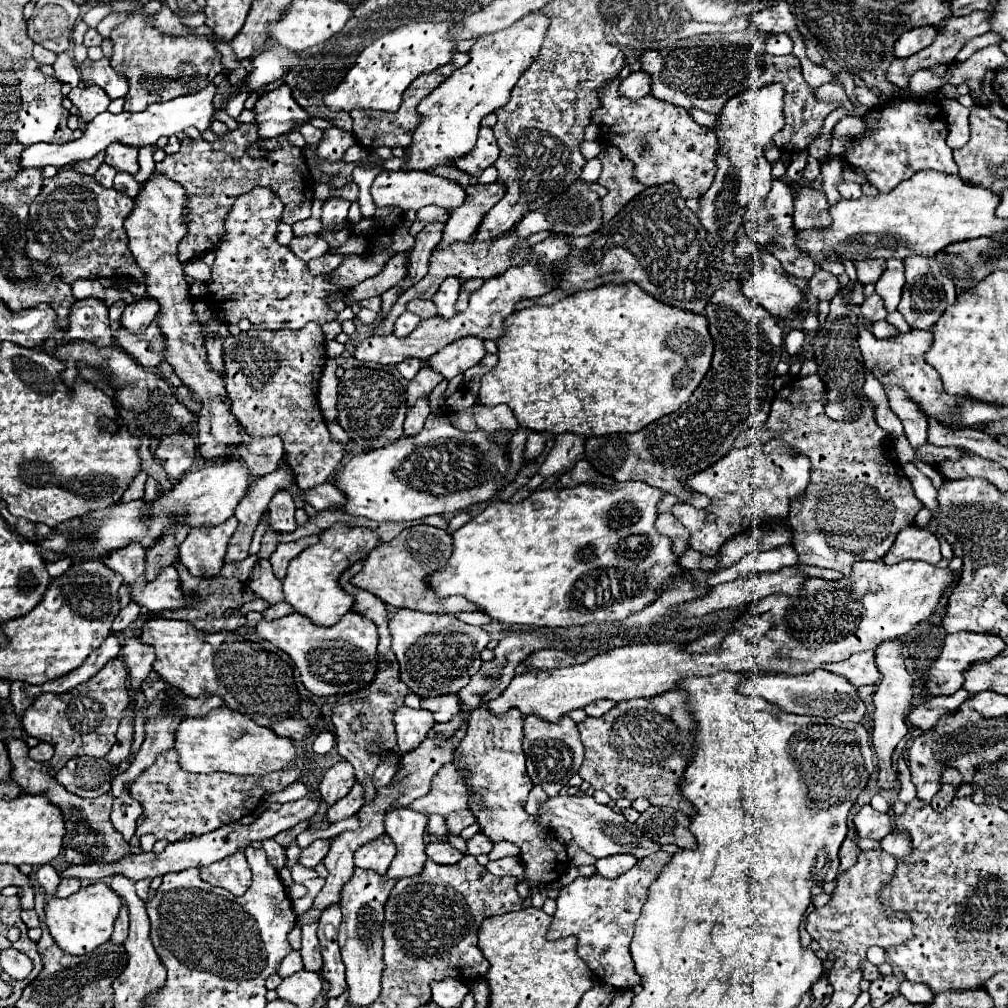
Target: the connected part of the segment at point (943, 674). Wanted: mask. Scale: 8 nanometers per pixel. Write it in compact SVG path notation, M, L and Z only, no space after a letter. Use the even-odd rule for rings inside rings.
M959 631L945 637L943 651L935 665L929 671L929 679L923 685L929 695L953 695L963 685L963 669L971 665L971 661L981 661L983 657L993 657L995 653L1003 653L1005 641L1001 637L995 637L991 633L971 633L971 631Z

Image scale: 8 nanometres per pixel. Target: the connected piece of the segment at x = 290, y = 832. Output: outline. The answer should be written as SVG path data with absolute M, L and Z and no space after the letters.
M301 821L301 825L295 825L295 827L291 827L291 829L287 829L287 831L281 831L281 833L277 833L275 835L275 841L279 843L279 845L283 845L283 847L287 847L301 831L305 831L309 827L309 823L307 821Z

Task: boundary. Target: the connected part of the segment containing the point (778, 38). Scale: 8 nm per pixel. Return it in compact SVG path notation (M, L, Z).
M785 33L783 35L771 35L765 41L765 49L767 49L767 53L773 53L773 55L787 55L793 49L793 41Z

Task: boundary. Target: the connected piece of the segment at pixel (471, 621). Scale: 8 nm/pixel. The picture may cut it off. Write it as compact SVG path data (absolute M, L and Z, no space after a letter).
M459 611L459 613L453 613L457 619L461 619L461 621L465 621L467 625L485 625L485 623L489 623L491 619L485 615L485 613L481 613L481 611L473 611L473 613L469 613L469 611Z

